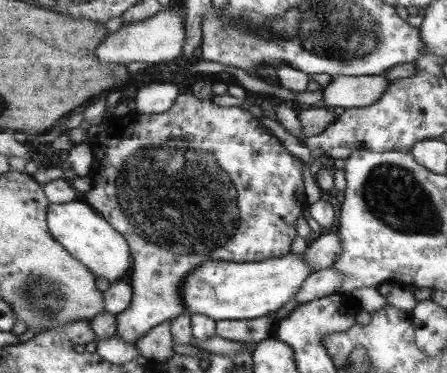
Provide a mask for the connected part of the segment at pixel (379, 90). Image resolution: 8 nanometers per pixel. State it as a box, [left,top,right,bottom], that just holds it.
[322,75,390,109]

